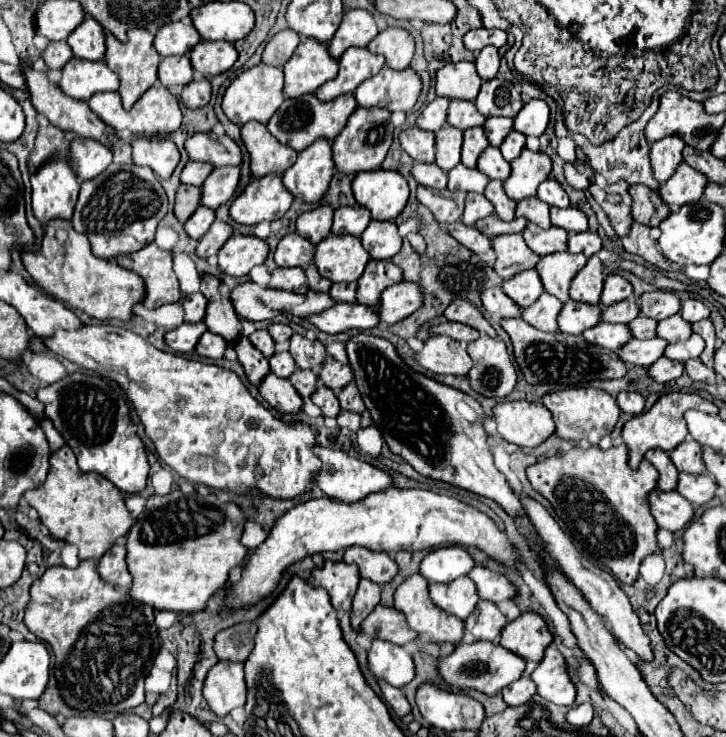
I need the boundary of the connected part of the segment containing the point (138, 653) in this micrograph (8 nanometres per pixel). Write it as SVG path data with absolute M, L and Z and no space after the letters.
M80 561L76 569L50 567L30 587L30 603L26 607L24 623L40 641L54 653L54 677L58 691L70 709L88 713L124 713L144 703L144 681L154 665L160 649L158 629L154 625L154 611L150 605L134 601L126 593L116 591L102 581L94 561Z

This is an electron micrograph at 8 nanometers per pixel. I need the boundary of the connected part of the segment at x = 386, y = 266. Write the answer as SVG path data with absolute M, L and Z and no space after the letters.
M370 259L362 277L358 279L356 299L358 299L358 303L374 307L374 305L378 305L380 293L398 281L402 281L402 269L400 267L396 267L392 261Z

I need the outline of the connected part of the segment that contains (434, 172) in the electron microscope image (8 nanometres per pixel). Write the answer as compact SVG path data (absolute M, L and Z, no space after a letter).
M414 163L412 175L424 187L430 187L436 191L446 189L446 171L438 169L436 163Z

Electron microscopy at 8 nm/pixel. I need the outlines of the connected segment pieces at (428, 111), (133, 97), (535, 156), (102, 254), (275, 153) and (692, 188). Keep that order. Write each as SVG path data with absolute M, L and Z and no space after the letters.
M436 97L416 119L416 125L426 131L438 131L446 125L446 113L450 107L450 99L446 97Z
M130 29L128 31L128 41L120 43L114 35L106 33L106 65L120 77L120 97L122 97L122 105L124 109L132 109L132 105L156 83L156 69L160 63L160 55L156 53L156 49L152 47L152 39L154 35L146 29Z
M524 149L512 161L512 173L504 181L504 191L514 201L536 195L538 185L546 177L550 177L550 173L552 173L552 159L546 153Z
M112 163L98 177L84 181L72 217L72 227L92 243L92 253L100 259L114 259L122 253L136 253L156 237L156 227L166 215L166 193L148 167L134 163Z
M248 121L242 125L242 141L250 153L250 169L256 177L264 177L272 171L284 173L298 155L288 145L274 141L272 133L260 121Z
M680 163L674 175L660 187L660 197L672 211L678 211L686 203L696 203L702 197L706 183L708 181L702 177L702 173L686 163Z

